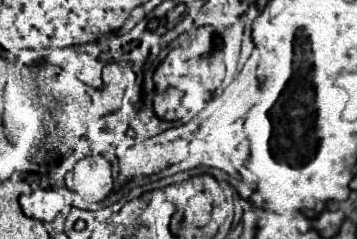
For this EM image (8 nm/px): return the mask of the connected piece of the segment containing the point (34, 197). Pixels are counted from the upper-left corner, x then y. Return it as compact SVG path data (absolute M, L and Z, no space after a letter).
M39 188L29 196L27 194L19 196L19 206L29 218L47 222L53 220L65 208L65 200L57 190Z

